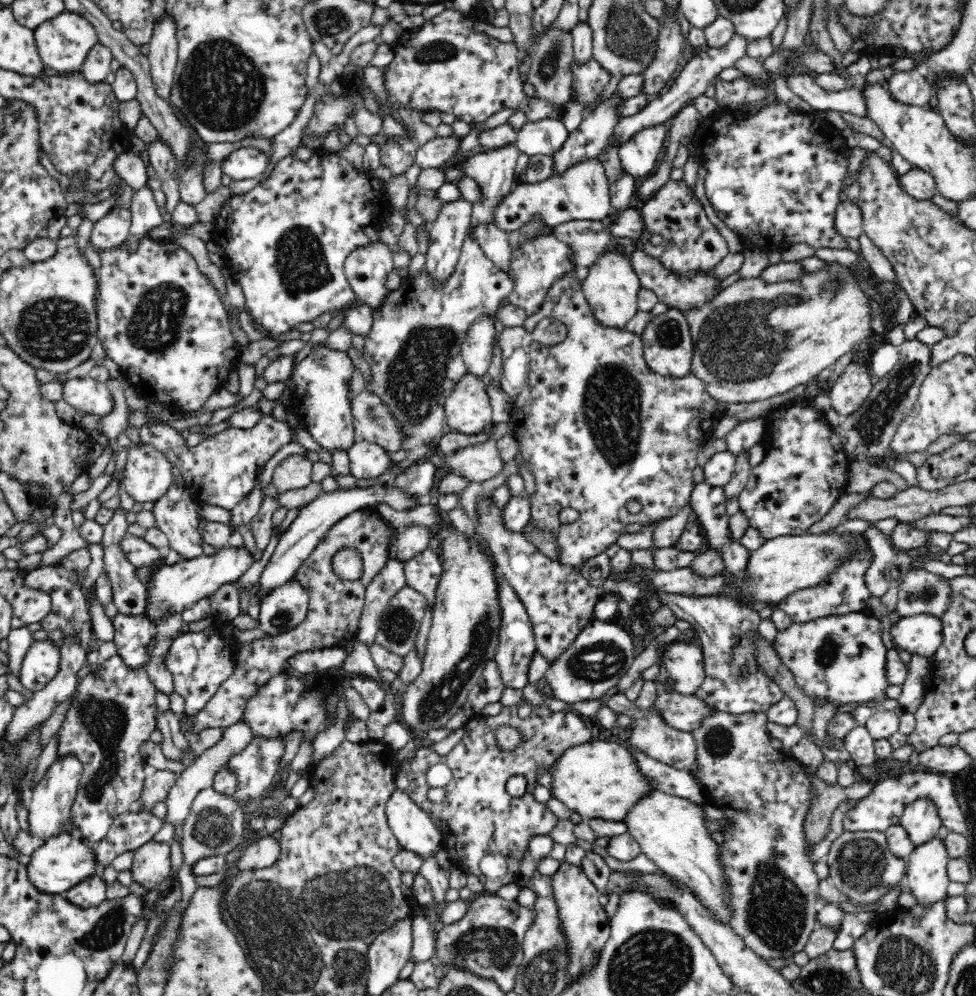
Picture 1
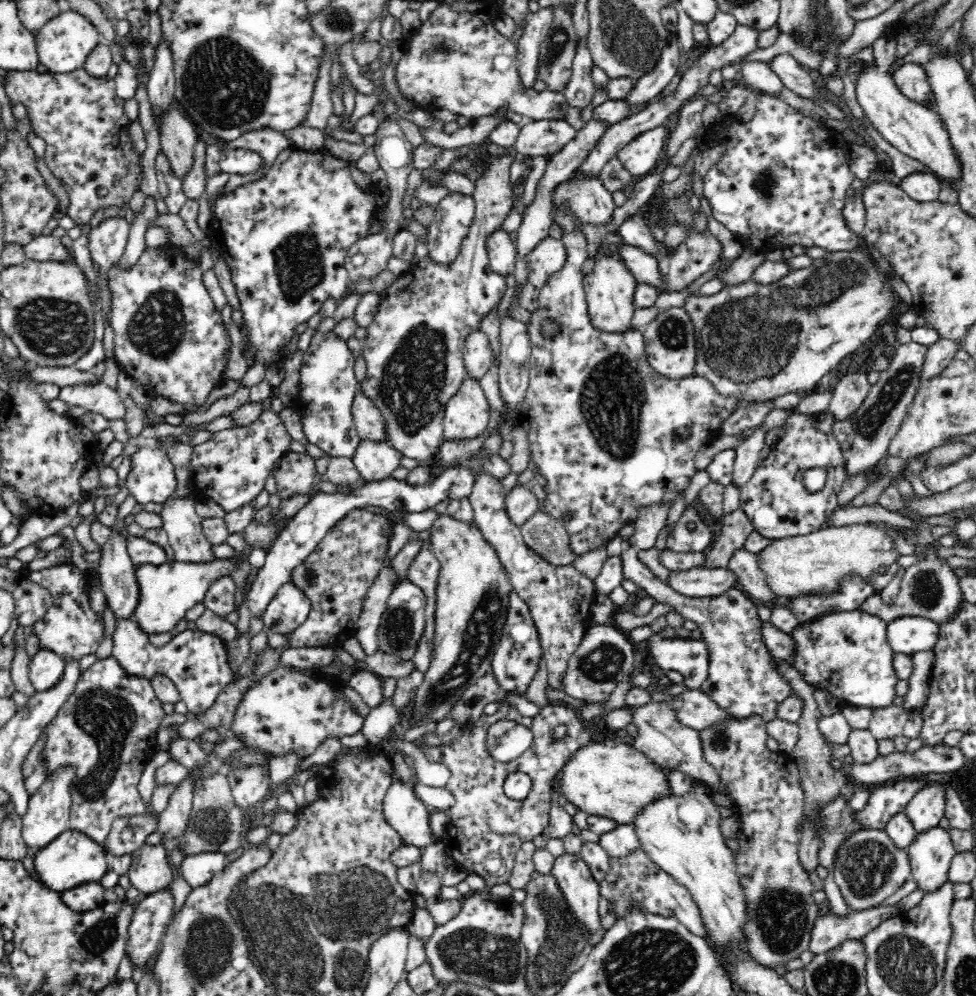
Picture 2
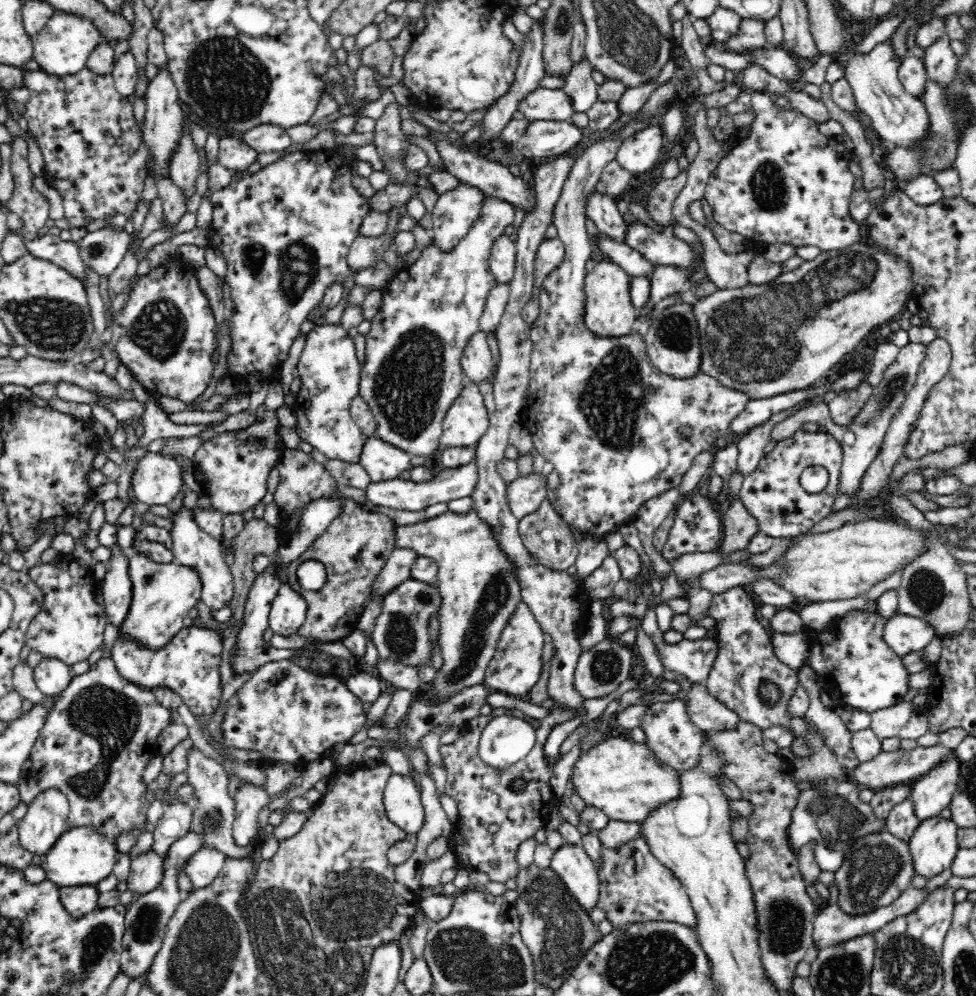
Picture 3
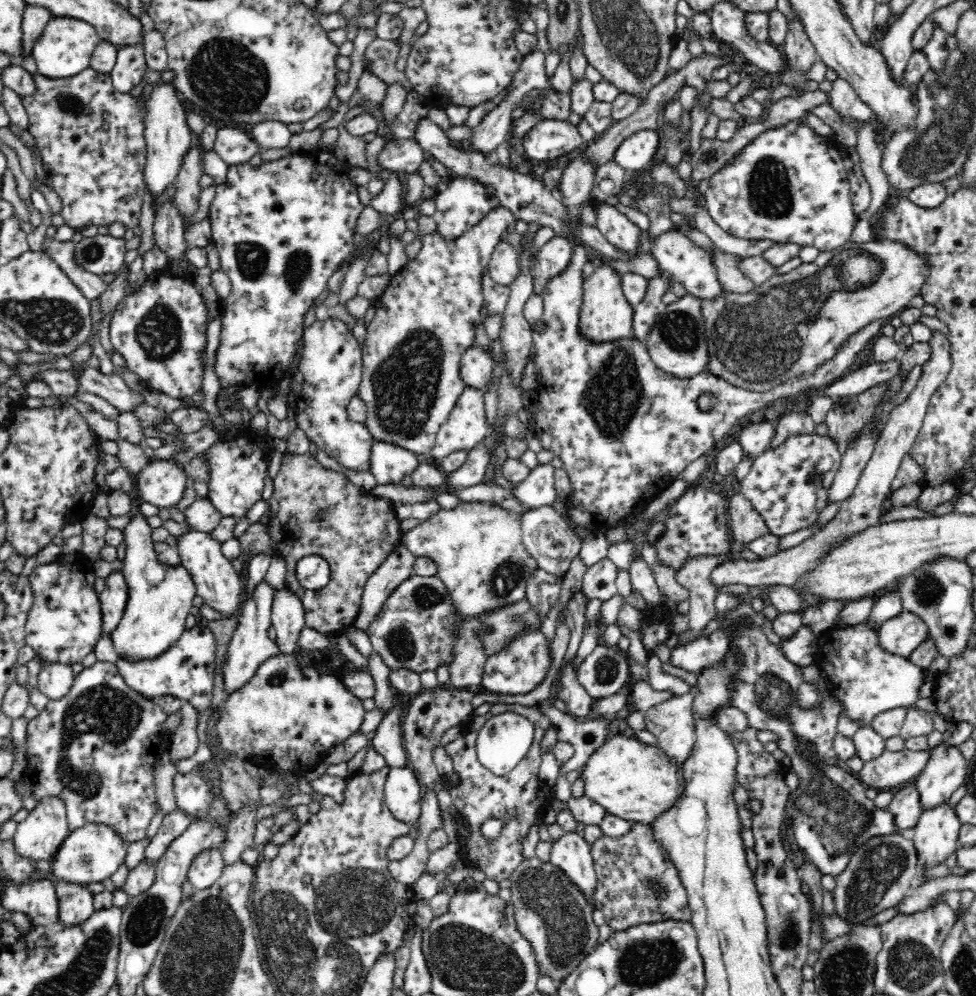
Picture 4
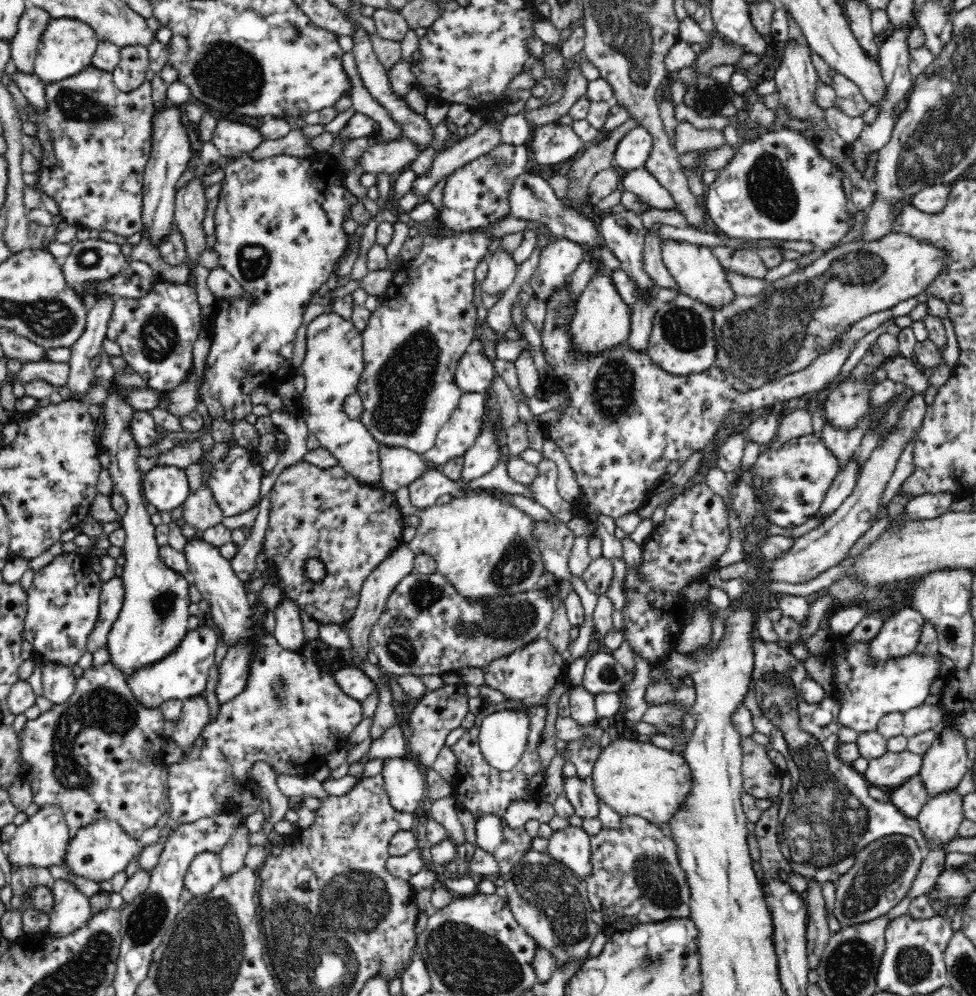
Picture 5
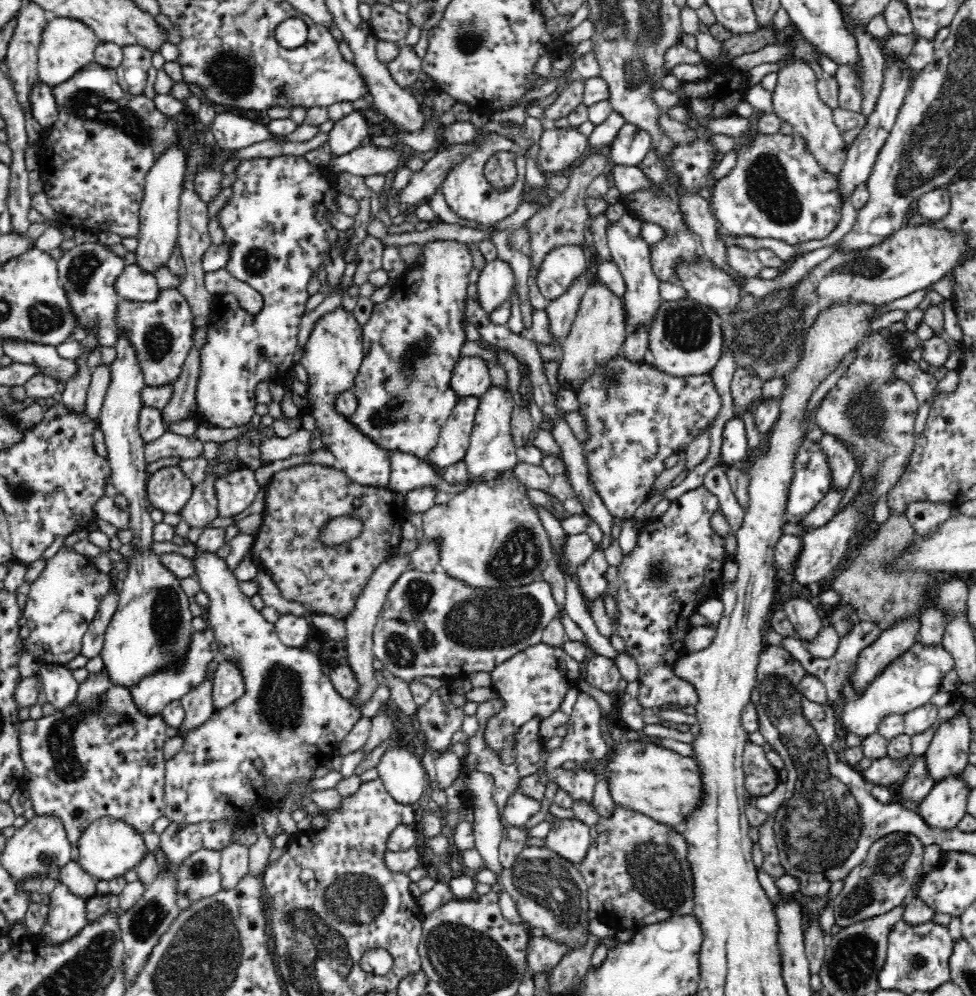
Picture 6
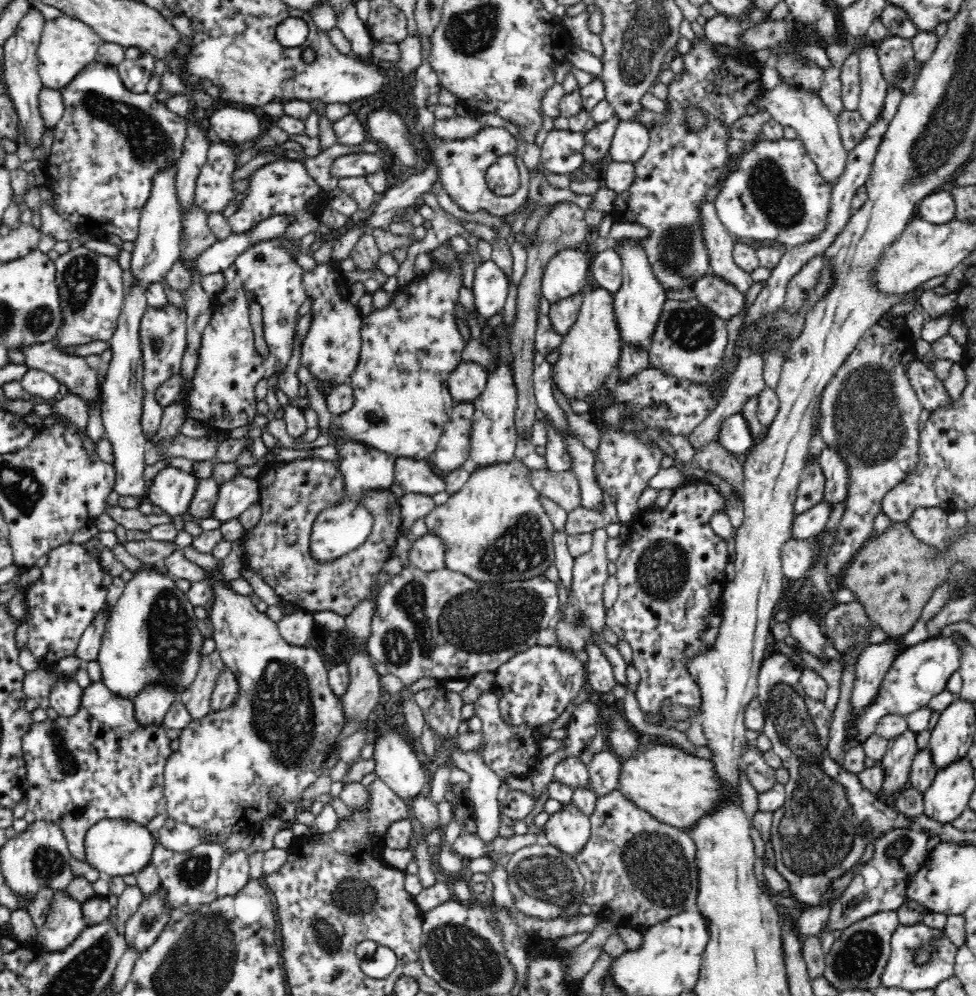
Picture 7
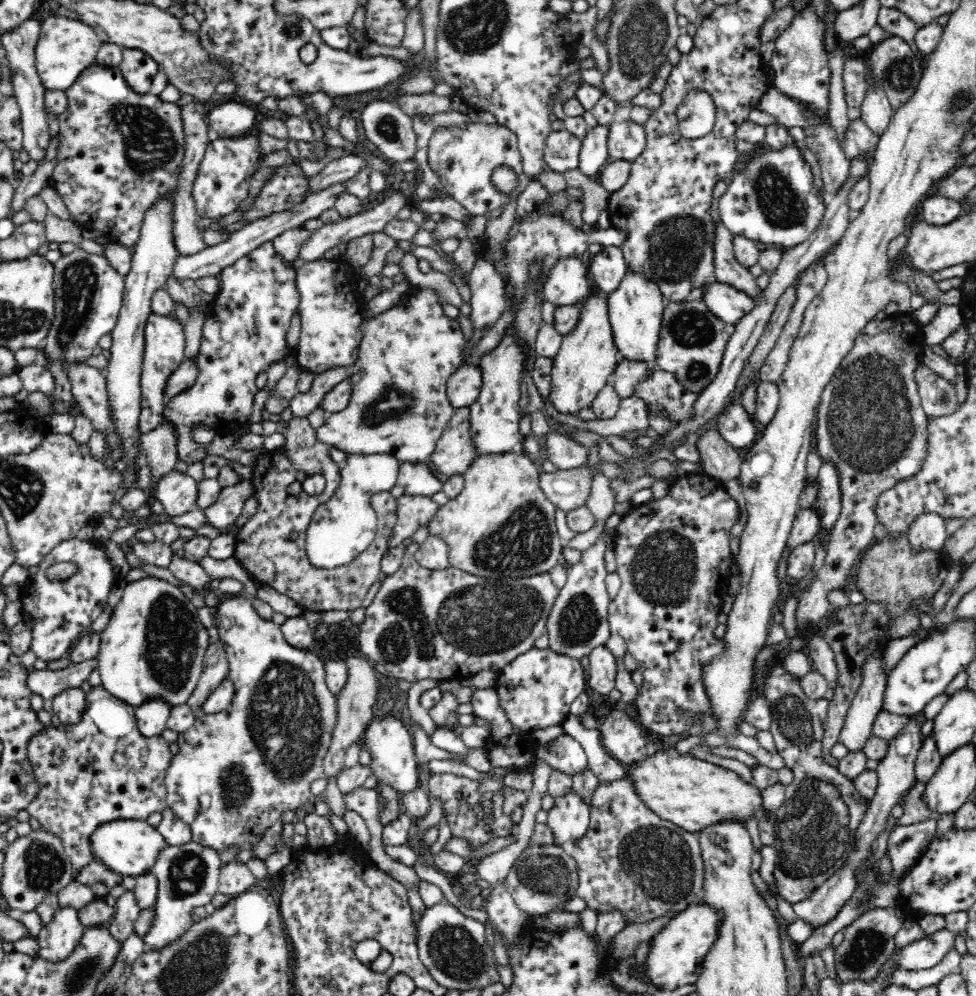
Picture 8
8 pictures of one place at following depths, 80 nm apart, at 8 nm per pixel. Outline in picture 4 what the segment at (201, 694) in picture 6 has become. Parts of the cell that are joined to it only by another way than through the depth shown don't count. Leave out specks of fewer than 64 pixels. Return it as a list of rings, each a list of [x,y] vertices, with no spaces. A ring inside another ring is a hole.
[[[185,701],[179,710],[182,713],[182,722],[173,732],[170,750],[167,754],[172,765],[190,758],[198,748],[198,736],[196,735],[196,724],[200,714],[196,709]]]

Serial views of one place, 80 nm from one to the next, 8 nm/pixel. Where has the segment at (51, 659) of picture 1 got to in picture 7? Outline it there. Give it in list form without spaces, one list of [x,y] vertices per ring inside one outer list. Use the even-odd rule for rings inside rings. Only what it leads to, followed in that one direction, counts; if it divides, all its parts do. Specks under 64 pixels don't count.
[[[44,665],[47,674],[51,674],[55,684],[50,688],[49,706],[59,714],[59,716],[72,716],[80,708],[80,698],[82,690],[77,682],[66,674],[54,670],[53,665]]]

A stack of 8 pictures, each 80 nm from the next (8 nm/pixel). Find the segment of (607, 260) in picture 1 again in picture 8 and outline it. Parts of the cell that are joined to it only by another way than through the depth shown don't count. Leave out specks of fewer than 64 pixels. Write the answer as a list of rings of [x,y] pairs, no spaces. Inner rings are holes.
[[[596,291],[588,296],[584,304],[581,305],[580,318],[578,324],[576,324],[576,329],[563,337],[560,350],[553,358],[550,391],[553,406],[558,412],[574,415],[582,408],[590,408],[596,394],[606,386],[606,378],[616,370],[619,360],[619,350],[617,350],[616,343],[614,343],[614,333],[612,333],[611,322],[609,321],[607,294]]]

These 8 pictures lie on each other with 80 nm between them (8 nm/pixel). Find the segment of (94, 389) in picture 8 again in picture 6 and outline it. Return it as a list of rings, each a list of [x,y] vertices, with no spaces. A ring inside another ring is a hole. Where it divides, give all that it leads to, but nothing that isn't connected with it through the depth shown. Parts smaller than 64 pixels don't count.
[[[2,339],[3,351],[14,363],[39,366],[46,375],[66,381],[76,374],[76,363],[58,357],[56,346],[36,344],[27,340]]]

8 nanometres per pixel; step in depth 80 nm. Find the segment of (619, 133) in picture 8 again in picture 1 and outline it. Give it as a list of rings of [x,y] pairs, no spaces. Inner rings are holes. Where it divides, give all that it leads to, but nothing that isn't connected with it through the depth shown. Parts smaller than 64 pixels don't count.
[[[658,124],[636,132],[631,140],[619,146],[619,159],[623,170],[635,178],[654,172],[666,140],[665,124]]]

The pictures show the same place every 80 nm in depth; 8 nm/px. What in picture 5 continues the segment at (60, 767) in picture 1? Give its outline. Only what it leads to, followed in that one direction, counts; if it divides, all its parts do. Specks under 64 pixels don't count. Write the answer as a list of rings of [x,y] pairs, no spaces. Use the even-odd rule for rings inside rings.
[[[49,804],[40,808],[22,824],[17,825],[13,838],[6,844],[6,851],[9,853],[7,858],[13,866],[46,868],[46,866],[62,865],[70,838],[70,831],[62,809],[56,804]]]

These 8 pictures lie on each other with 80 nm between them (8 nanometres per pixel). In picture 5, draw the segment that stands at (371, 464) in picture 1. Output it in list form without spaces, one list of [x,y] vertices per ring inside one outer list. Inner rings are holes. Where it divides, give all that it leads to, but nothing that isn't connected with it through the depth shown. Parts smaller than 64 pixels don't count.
[[[380,443],[378,446],[380,457],[380,488],[394,493],[402,486],[409,486],[429,463],[425,462],[421,455],[412,452],[409,448],[386,446]]]

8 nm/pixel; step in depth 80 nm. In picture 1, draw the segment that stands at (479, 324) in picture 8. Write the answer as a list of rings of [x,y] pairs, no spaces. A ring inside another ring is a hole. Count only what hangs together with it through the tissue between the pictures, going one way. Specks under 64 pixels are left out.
[[[493,222],[486,224],[468,224],[466,237],[472,237],[484,254],[502,271],[508,273],[512,249],[506,239],[506,231],[500,230]]]

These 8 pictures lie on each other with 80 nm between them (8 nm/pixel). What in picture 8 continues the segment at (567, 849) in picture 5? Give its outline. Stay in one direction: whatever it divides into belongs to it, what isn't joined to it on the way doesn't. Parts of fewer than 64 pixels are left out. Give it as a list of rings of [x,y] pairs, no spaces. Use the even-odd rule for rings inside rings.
[[[568,791],[567,795],[555,798],[556,806],[548,812],[546,822],[552,829],[554,844],[560,847],[570,842],[576,844],[586,834],[590,824],[589,806],[574,791]]]

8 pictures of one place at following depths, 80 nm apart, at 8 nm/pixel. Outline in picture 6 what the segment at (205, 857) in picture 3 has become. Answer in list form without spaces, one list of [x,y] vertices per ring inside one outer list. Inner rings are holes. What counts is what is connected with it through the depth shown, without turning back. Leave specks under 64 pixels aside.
[[[206,847],[193,852],[177,872],[177,891],[184,892],[191,901],[216,894],[222,887],[220,863],[220,850]]]

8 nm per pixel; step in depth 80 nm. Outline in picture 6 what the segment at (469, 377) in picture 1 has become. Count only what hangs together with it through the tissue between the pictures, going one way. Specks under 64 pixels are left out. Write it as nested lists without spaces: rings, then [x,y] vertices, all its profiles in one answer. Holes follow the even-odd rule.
[[[462,396],[453,408],[450,418],[440,430],[437,445],[427,454],[426,460],[434,467],[446,468],[465,457],[476,413],[480,406],[478,396]]]

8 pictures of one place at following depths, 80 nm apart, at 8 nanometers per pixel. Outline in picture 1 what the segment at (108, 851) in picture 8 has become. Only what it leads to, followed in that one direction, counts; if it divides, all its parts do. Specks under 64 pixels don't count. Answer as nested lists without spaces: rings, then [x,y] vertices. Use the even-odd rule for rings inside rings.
[[[68,833],[45,839],[44,844],[31,854],[27,873],[32,887],[36,887],[36,890],[46,894],[63,894],[81,880],[86,880],[86,877],[96,873],[96,857],[92,851],[92,844]]]

